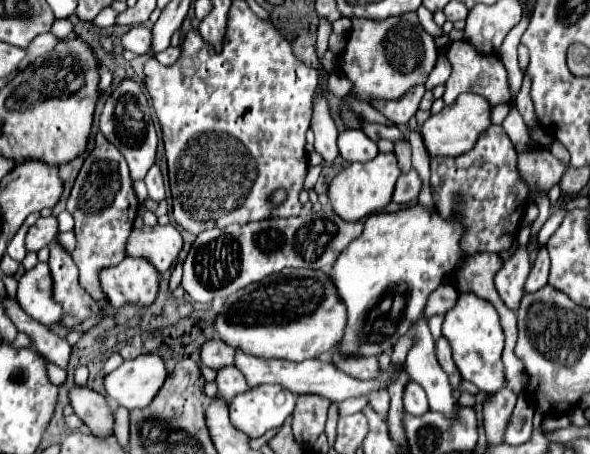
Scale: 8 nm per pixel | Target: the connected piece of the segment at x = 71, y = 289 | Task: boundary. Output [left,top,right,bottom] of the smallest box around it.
[49,241,101,327]

